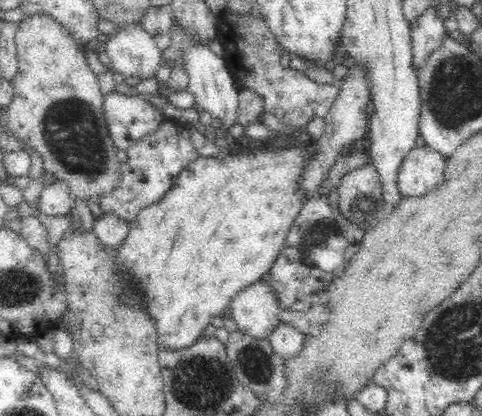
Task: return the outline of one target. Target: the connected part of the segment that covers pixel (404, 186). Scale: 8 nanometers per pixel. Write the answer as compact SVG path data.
M427 145L412 148L398 166L396 184L402 198L419 197L434 190L442 182L446 159Z

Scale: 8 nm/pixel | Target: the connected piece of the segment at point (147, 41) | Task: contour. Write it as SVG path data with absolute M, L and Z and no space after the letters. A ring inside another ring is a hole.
M140 24L118 27L116 34L108 37L106 54L110 58L111 70L125 77L156 78L162 66L162 52Z

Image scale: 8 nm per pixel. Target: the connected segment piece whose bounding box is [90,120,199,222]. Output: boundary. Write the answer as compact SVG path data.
M168 120L162 122L154 132L132 142L130 148L126 150L127 160L120 162L118 168L120 174L118 186L114 186L114 191L106 192L106 195L90 198L91 214L102 216L106 212L114 212L130 222L145 206L158 202L172 188L180 170L199 157L198 151L192 145L190 134L190 129L186 126Z

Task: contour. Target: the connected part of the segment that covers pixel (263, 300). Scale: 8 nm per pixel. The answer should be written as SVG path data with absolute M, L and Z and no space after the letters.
M263 278L243 288L237 295L234 295L224 314L234 320L239 331L254 338L266 339L270 335L270 330L281 322L278 298L274 295L274 288L270 287L270 284L266 283Z

